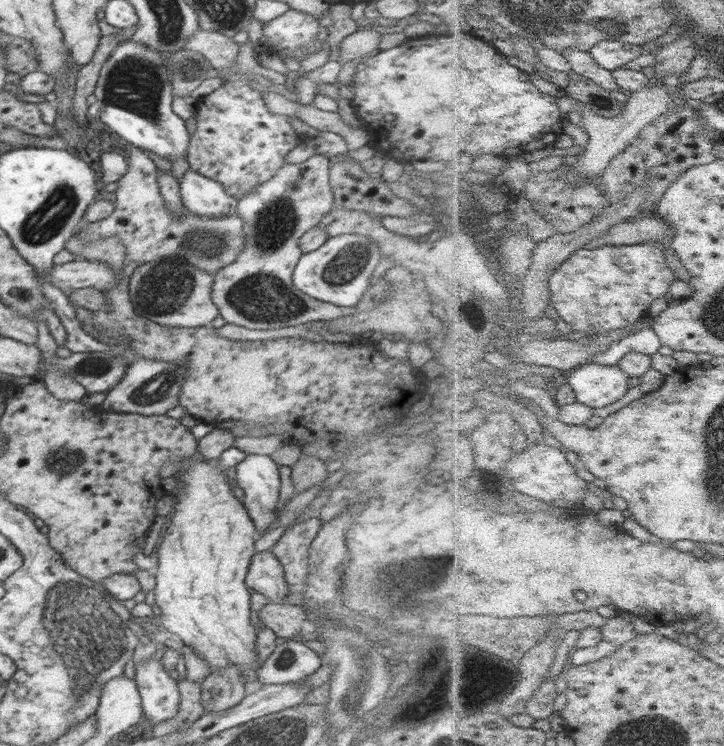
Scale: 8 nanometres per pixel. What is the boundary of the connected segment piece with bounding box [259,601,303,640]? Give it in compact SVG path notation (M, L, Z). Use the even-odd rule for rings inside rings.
M272 603L266 608L262 608L259 612L260 622L271 629L280 638L290 638L294 635L299 635L303 616L299 613L293 614L290 611L286 612L284 605Z

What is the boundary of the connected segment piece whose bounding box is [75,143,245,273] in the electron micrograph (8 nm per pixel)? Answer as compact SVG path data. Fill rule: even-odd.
M125 143L124 153L128 171L118 181L115 209L110 216L91 222L75 238L97 242L117 236L127 254L126 262L131 267L160 261L167 256L180 256L190 261L199 270L208 273L228 266L244 250L245 234L243 218L236 212L223 217L200 217L186 213L178 220L165 208L165 200L159 191L156 164L144 149Z

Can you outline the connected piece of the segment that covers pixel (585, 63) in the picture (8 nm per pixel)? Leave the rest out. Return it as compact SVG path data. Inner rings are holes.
M566 49L561 55L568 61L571 70L575 73L604 85L610 92L622 91L614 80L614 72L598 64L590 51Z

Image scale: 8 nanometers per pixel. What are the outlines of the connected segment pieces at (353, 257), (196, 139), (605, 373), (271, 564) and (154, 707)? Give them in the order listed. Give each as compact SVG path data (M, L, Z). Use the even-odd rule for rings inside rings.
M340 234L326 239L316 250L302 254L293 272L293 285L308 296L340 307L354 307L365 294L368 280L383 260L375 241L359 234Z
M258 75L244 78L230 77L226 79L218 90L208 96L196 100L197 120L196 131L189 136L189 150L187 152L190 170L208 179L220 182L226 194L239 201L259 184L274 177L282 167L287 165L286 154L297 146L300 135L296 133L288 115L272 113L266 106L262 93L272 89Z
M618 364L582 365L566 375L581 403L593 408L606 408L622 400L630 390L631 376Z
M270 550L254 554L245 582L250 590L272 599L276 599L282 590L288 592L290 588L282 581L281 562Z
M154 656L136 665L134 680L141 696L144 719L156 725L170 720L178 712L181 696L177 681Z

